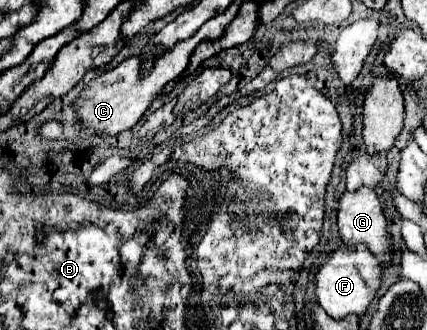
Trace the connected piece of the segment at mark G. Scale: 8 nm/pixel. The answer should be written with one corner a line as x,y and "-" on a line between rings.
361,188
357,192
345,192
339,200
339,214
337,214
337,226
343,244
355,246
355,244
365,244
371,254
379,260
381,266
389,266
393,258
393,240
387,230
387,220
383,216
381,202
377,194
371,188

